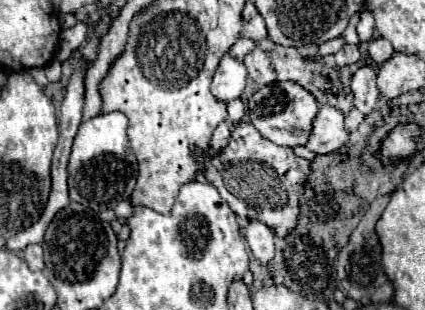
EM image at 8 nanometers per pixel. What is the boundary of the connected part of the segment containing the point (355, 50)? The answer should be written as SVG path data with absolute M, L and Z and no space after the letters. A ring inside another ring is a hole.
M343 45L333 57L335 57L337 67L345 67L345 65L357 63L361 59L361 53L359 53L359 47L357 45Z

